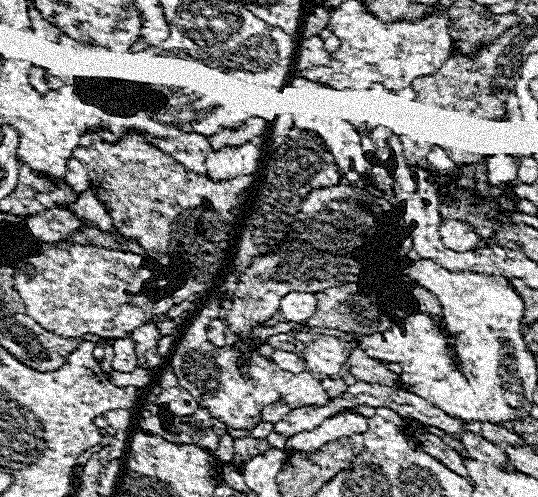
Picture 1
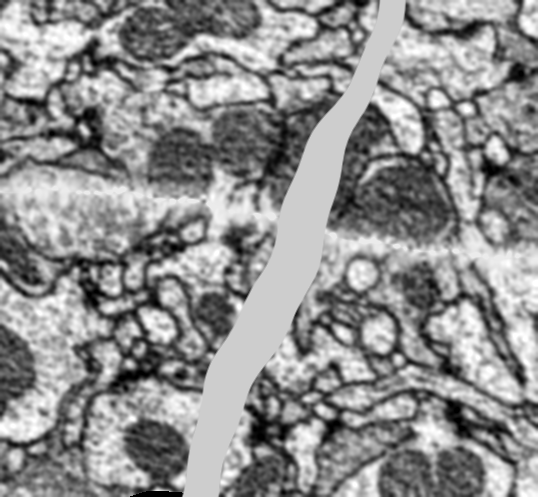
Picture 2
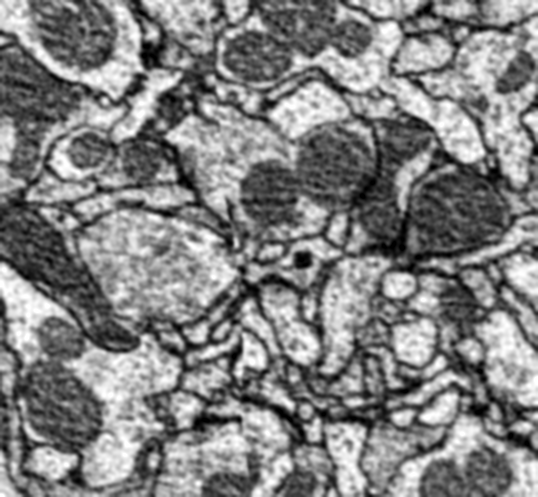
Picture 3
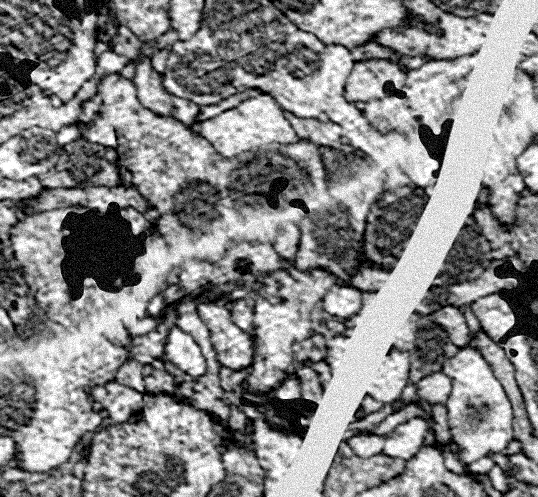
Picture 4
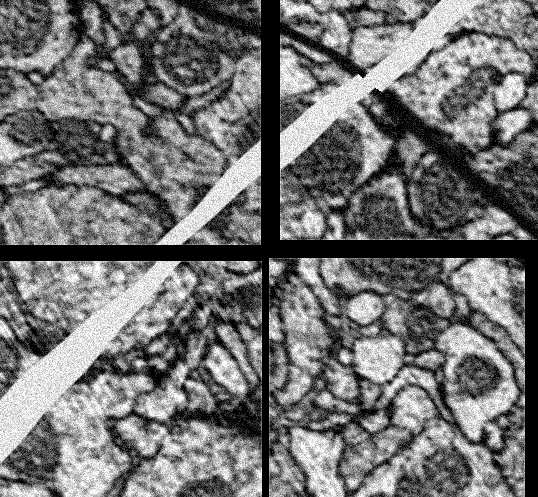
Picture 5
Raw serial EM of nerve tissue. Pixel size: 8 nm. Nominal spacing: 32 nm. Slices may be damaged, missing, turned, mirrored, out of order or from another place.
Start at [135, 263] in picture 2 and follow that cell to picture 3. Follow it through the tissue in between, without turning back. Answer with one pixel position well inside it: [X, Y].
[220, 333]

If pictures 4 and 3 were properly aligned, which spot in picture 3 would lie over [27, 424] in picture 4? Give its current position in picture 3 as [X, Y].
[92, 437]

